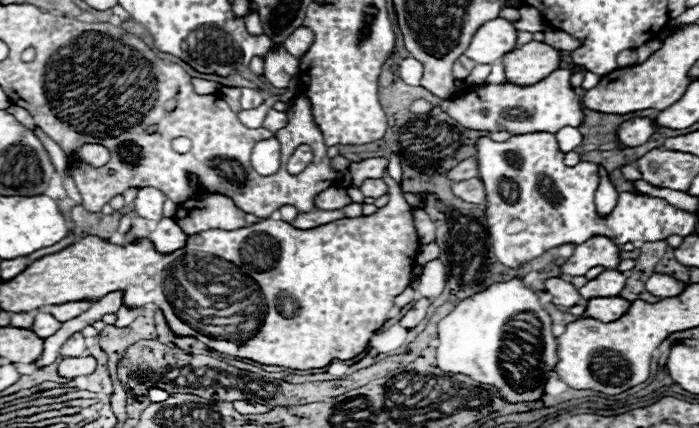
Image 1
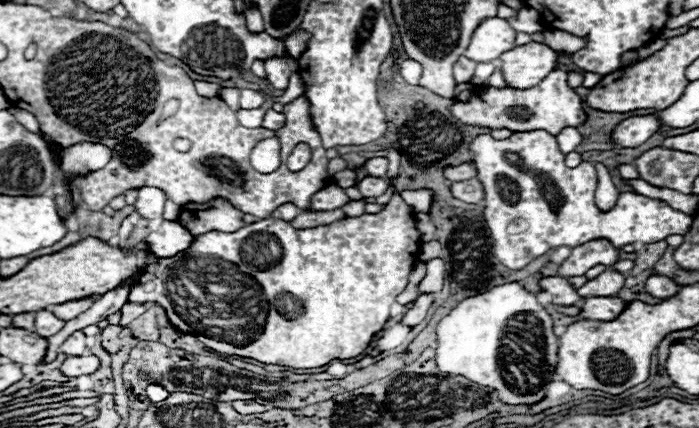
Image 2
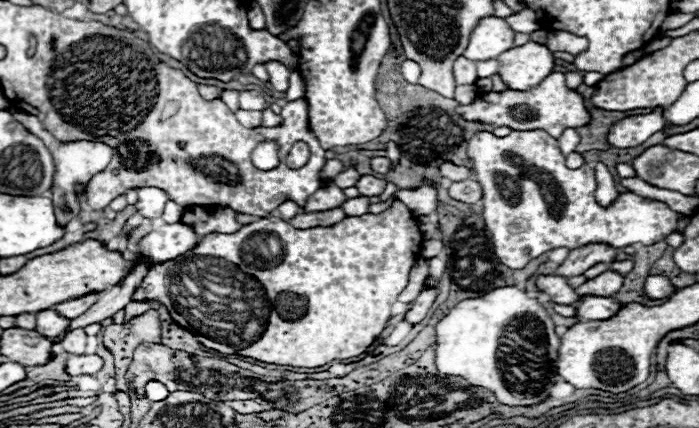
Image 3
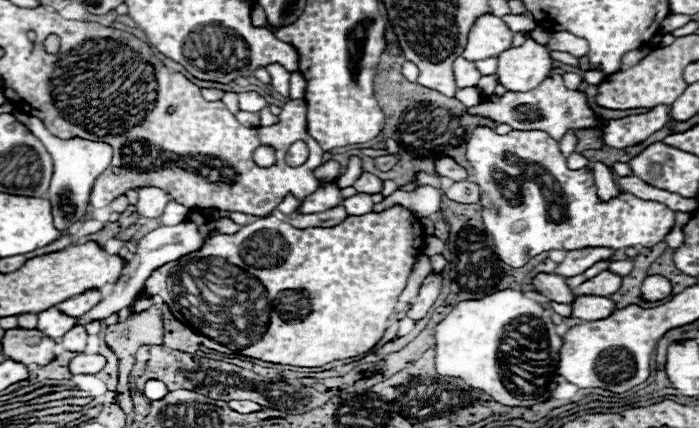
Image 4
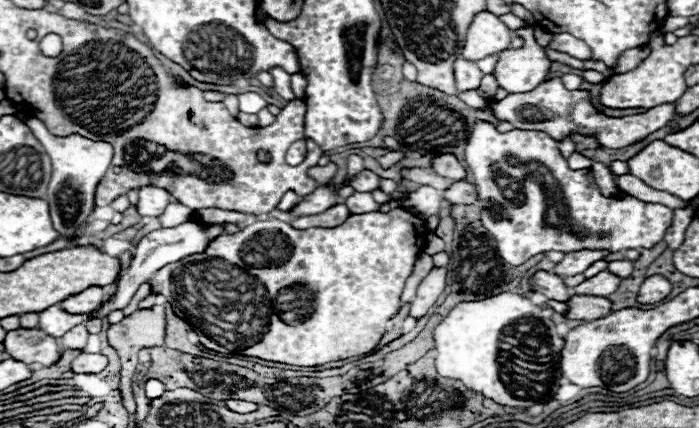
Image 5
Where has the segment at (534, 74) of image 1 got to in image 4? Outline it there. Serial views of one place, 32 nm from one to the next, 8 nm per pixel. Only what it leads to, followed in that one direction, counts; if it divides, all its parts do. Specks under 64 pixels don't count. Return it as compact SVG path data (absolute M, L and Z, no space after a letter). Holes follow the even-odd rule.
M521 32L526 42L498 56L498 80L510 92L528 92L552 72L552 59L577 67L579 60L566 52L549 51L534 42L530 32Z

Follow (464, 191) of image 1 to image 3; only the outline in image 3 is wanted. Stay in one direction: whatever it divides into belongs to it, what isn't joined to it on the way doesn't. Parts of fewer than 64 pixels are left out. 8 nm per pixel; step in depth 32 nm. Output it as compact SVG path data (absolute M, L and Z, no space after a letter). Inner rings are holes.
M476 180L454 182L454 184L450 184L448 192L454 200L466 202L466 204L478 204L482 200L482 186Z

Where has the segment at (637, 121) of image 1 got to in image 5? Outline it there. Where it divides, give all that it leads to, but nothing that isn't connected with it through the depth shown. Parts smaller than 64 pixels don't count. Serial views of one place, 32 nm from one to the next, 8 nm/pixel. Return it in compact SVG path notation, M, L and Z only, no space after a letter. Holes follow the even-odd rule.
M550 78L540 84L540 88L534 88L532 92L524 94L508 94L500 102L490 100L490 104L482 110L492 110L492 114L500 122L510 122L518 130L542 130L548 132L554 140L562 140L570 132L580 132L580 134L596 134L598 142L604 148L624 148L630 146L648 134L660 130L666 122L672 120L674 116L674 104L660 104L656 108L650 108L644 114L636 116L626 116L626 118L608 118L600 114L592 102L590 94L586 90L566 90L562 84L562 78Z

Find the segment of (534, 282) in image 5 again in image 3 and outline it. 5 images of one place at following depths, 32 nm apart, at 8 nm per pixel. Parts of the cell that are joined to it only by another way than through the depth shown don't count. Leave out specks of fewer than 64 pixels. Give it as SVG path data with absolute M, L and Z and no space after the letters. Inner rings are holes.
M538 276L536 286L540 292L546 292L552 296L552 302L556 304L576 304L580 300L580 296L576 294L576 290L566 282L566 278L560 276Z

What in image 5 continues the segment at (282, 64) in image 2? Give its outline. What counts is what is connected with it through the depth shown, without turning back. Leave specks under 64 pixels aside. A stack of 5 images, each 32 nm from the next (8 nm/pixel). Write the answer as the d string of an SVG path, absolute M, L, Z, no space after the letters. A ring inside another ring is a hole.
M270 68L270 74L274 78L274 92L278 92L286 102L294 100L294 94L290 88L290 74L284 68Z

